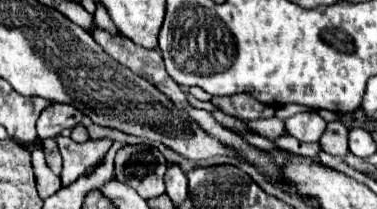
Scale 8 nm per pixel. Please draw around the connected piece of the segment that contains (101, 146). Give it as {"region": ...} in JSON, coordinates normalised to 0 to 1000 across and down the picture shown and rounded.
{"region":[[[149,656],[149,684],[159,703],[164,761],[170,761],[170,809],[164,809],[164,895],[196,876],[233,799],[244,799],[265,751],[281,742],[292,713],[297,675],[292,665],[265,665],[265,675],[223,675],[202,684],[186,656]]]}

